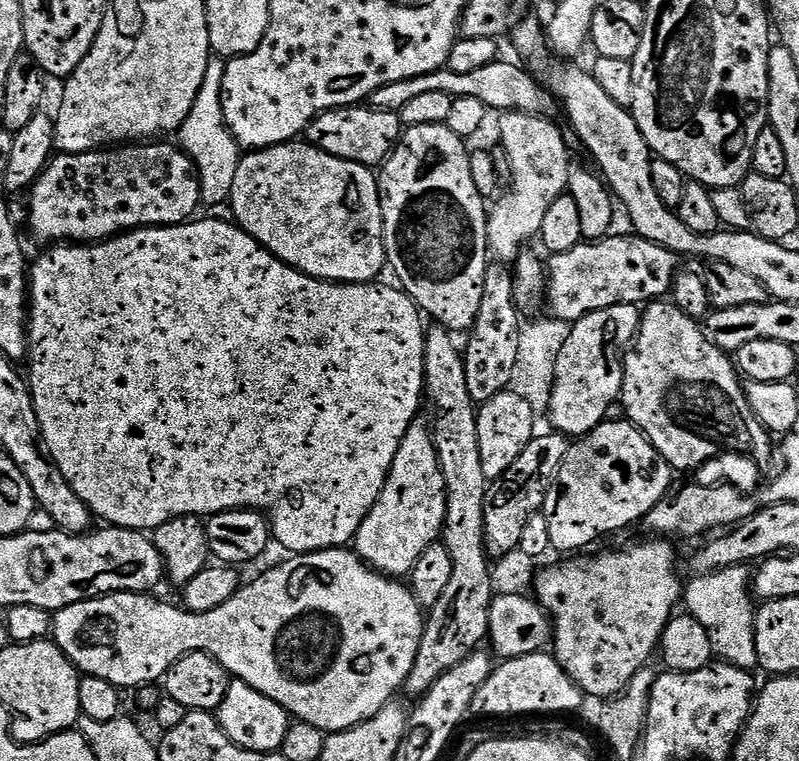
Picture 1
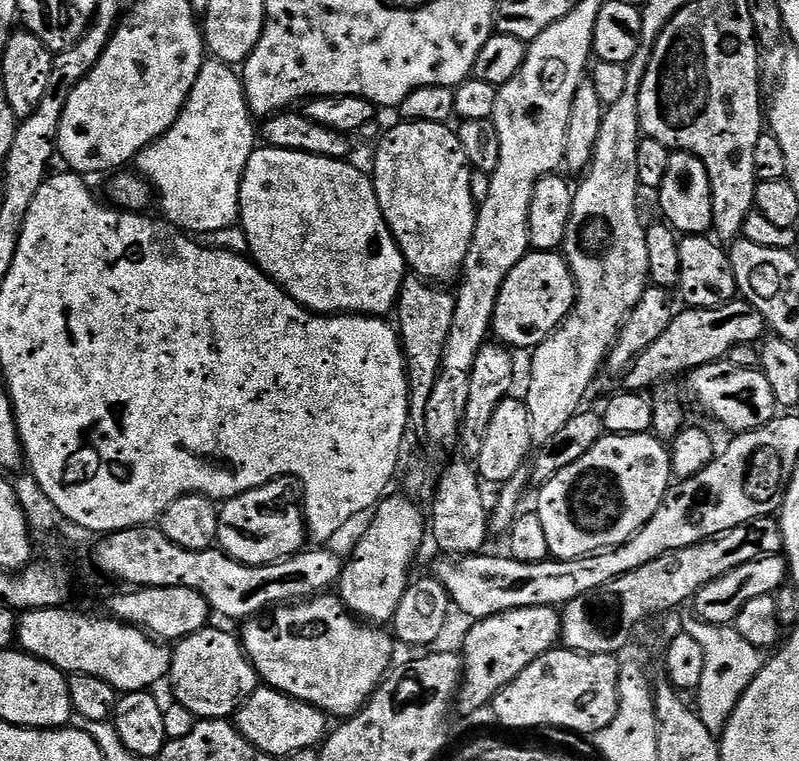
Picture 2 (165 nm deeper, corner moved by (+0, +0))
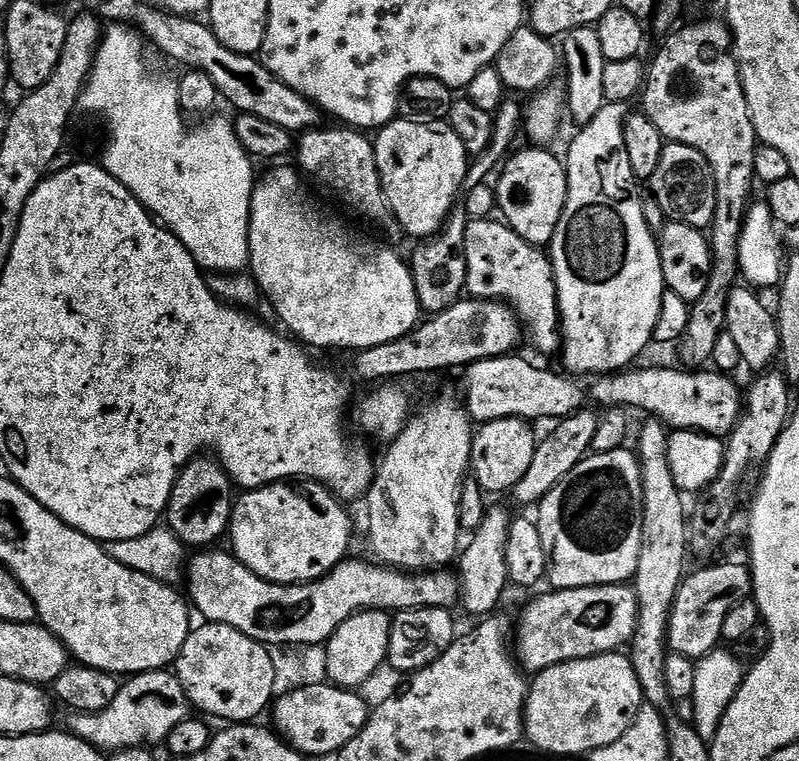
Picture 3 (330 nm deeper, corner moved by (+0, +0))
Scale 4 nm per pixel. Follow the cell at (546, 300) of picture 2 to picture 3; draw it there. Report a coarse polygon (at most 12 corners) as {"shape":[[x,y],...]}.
{"shape":[[461,298],[355,353],[360,380],[464,370],[515,353],[499,300]]}

